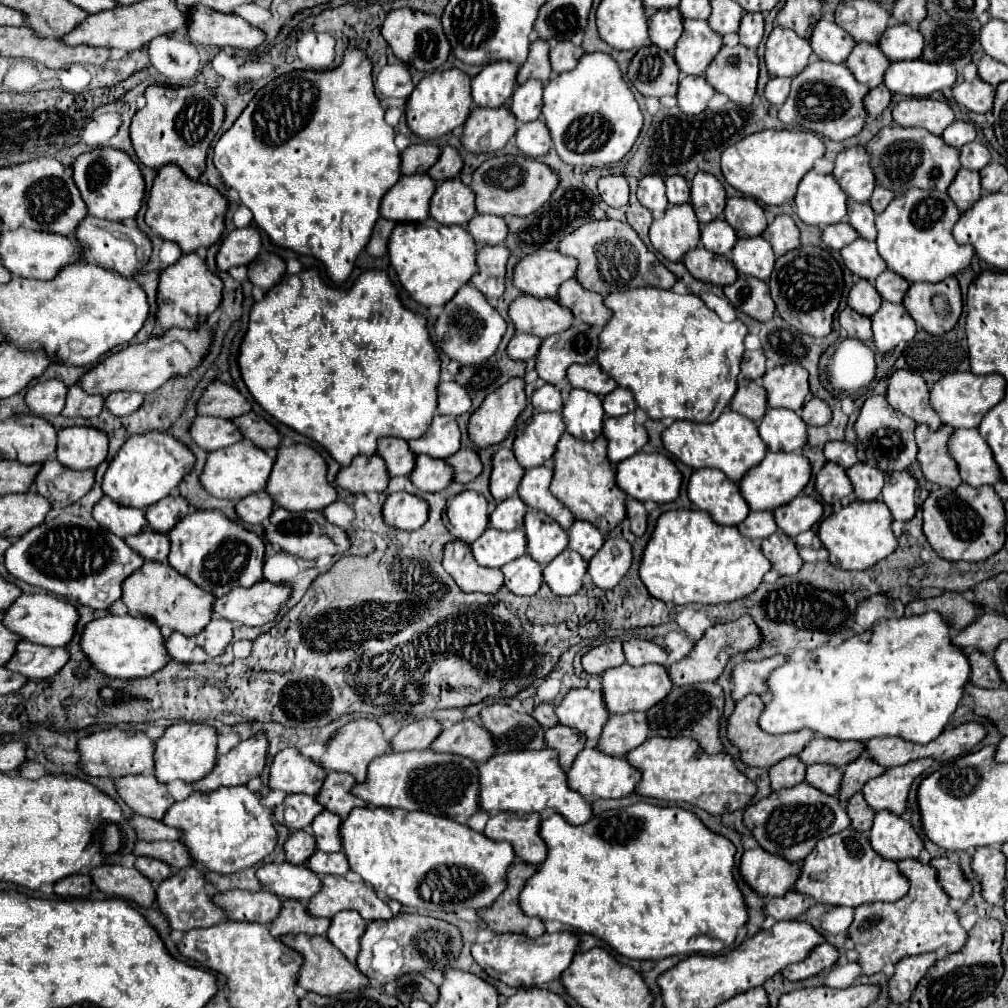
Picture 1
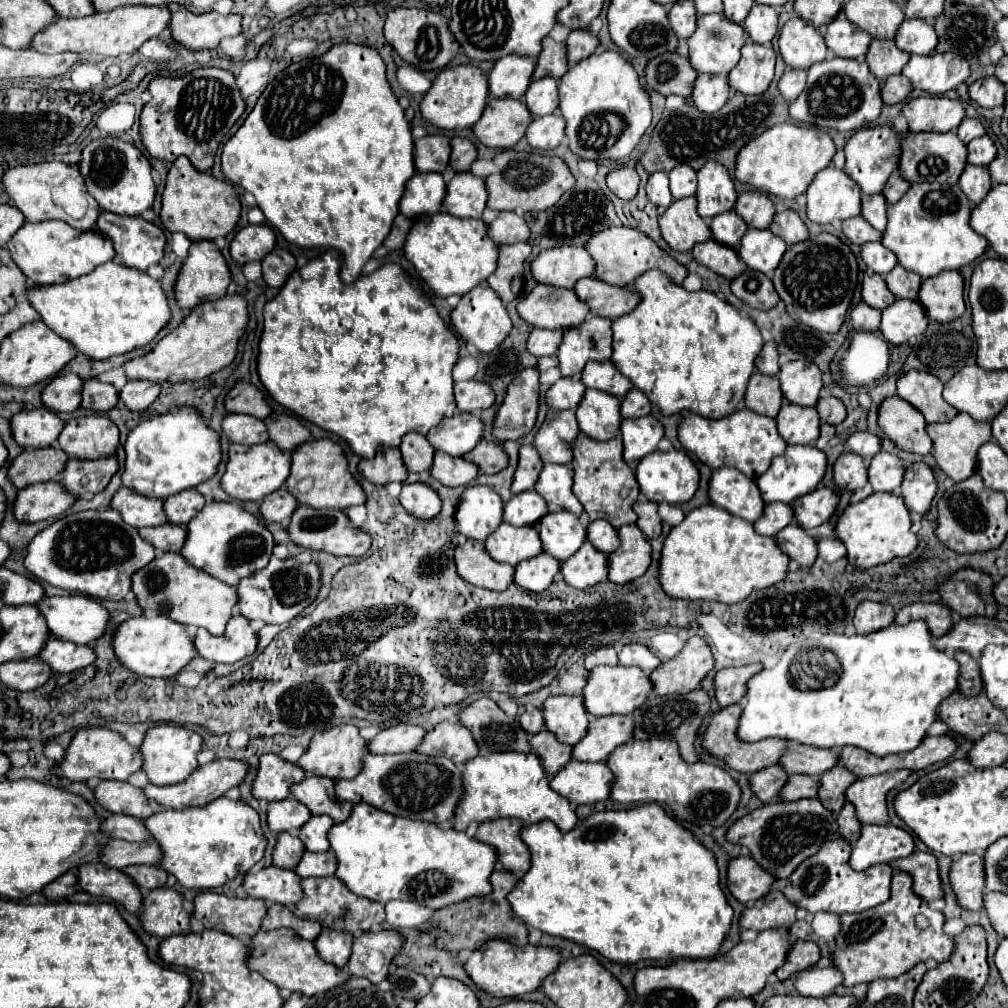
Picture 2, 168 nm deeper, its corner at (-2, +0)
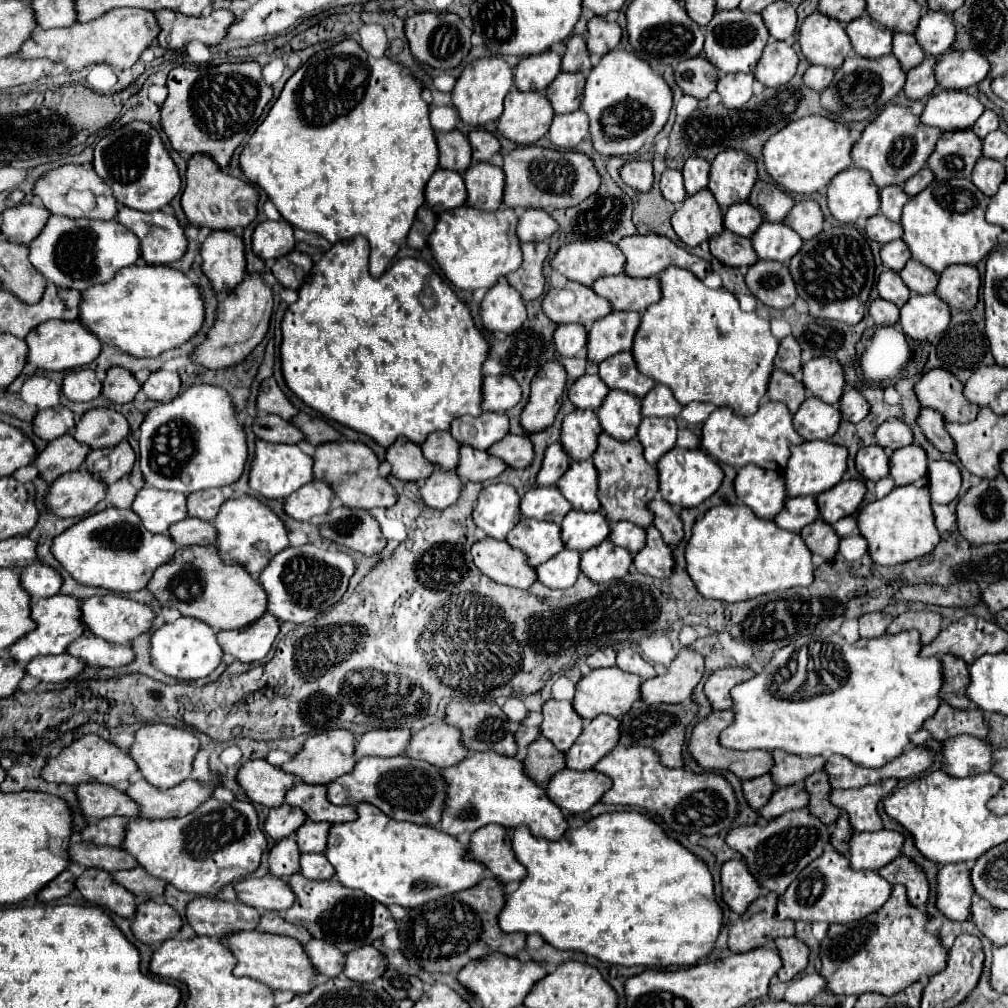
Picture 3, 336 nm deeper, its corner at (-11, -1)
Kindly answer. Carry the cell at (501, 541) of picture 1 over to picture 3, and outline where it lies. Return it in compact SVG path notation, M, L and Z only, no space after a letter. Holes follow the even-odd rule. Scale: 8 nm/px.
M525 517L509 531L507 543L515 549L521 549L531 567L541 565L563 549L559 539L559 525Z

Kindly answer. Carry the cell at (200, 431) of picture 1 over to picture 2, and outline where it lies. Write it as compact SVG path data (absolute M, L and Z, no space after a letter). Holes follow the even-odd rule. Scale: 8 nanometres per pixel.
M228 414L222 422L222 428L236 444L262 444L270 440L266 424L250 414Z

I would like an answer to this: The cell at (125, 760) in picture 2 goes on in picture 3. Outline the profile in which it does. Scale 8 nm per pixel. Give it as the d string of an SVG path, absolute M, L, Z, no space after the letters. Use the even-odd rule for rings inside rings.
M87 733L79 739L75 739L69 747L65 747L57 757L49 759L47 765L41 771L41 777L49 783L67 783L67 785L81 785L81 783L107 783L107 785L117 785L119 781L129 781L129 777L137 771L139 767L131 759L131 755L111 741Z

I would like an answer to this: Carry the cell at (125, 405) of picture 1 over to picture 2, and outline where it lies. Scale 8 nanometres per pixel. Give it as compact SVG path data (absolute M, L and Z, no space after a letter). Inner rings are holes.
M128 380L128 384L122 388L120 398L126 402L130 410L144 412L160 394L160 384L150 380Z

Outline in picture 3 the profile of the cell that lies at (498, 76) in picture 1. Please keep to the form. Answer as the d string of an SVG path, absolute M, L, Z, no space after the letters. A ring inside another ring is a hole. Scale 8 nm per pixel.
M553 51L543 55L523 57L515 67L515 87L519 91L545 91L545 87L557 77L561 57Z

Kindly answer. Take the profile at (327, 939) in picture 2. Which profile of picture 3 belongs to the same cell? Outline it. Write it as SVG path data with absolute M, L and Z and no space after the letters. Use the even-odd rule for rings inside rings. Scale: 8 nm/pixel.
M311 939L305 945L311 963L317 967L317 971L323 977L337 977L339 973L343 973L343 965L345 965L345 953L339 951L335 945L331 945L329 941L317 941Z

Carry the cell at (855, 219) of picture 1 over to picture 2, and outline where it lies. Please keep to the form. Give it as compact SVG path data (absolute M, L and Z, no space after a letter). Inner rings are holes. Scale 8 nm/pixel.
M862 194L862 216L880 232L886 228L886 198L882 194Z

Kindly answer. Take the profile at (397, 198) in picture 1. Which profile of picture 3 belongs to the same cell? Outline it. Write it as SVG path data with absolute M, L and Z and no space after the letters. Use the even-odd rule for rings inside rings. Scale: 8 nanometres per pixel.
M437 169L425 187L425 203L435 215L463 205L465 199L467 193L463 177L457 171Z

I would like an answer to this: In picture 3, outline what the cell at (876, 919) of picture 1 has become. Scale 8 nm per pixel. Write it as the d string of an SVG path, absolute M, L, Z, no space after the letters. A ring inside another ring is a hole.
M895 885L889 901L875 913L867 915L865 919L851 921L851 923L837 923L829 927L829 935L821 943L821 949L825 949L823 955L823 967L821 975L827 979L827 989L835 995L863 995L863 993L883 993L883 995L895 995L909 987L911 983L919 981L921 975L935 975L945 967L947 961L947 949L941 945L941 939L937 933L929 933L925 925L931 921L927 911L917 909L907 901L907 889L903 885Z

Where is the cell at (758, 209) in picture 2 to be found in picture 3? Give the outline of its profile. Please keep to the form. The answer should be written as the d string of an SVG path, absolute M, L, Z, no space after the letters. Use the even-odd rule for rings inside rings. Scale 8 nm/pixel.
M765 181L755 183L749 203L763 213L763 221L771 221L771 223L781 223L793 207L793 201L785 191Z

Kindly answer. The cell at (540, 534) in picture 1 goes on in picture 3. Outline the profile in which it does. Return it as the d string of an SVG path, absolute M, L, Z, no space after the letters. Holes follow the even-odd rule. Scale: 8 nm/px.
M569 511L561 521L561 541L579 553L599 545L609 535L609 523L601 511Z

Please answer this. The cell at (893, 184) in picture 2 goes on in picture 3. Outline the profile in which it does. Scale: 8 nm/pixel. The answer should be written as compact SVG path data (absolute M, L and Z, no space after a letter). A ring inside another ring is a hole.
M925 167L925 169L921 169L919 173L915 173L911 179L907 179L907 181L903 183L903 191L907 193L907 197L915 197L915 195L921 193L931 181L933 181L933 173Z

